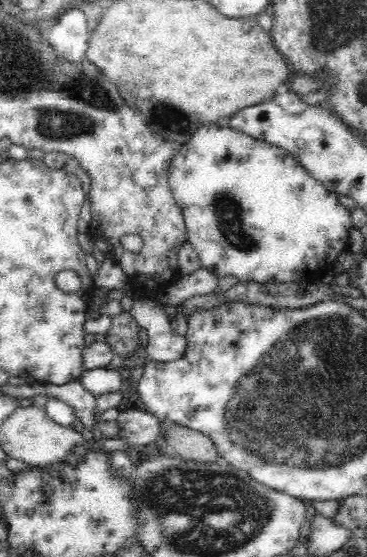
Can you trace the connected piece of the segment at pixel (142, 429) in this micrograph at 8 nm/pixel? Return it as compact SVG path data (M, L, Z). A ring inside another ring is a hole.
M129 409L123 411L116 421L120 424L120 435L117 435L116 437L127 441L127 443L132 443L135 447L149 445L151 442L158 443L161 439L161 437L159 437L159 435L161 435L160 421L149 412Z

